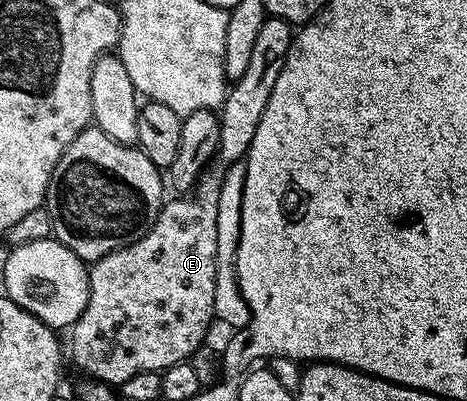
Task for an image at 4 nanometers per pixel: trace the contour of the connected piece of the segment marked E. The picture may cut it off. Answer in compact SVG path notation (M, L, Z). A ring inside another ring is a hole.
M266 17L263 21L263 29L259 29L255 37L255 45L251 48L251 57L247 57L247 69L243 69L243 77L239 77L228 88L227 94L219 107L219 150L215 156L215 161L202 171L197 178L195 192L197 199L173 199L162 206L161 212L157 214L155 225L151 225L149 232L143 237L133 239L122 245L118 251L112 251L110 255L105 255L89 267L89 296L87 305L83 313L78 317L77 322L71 328L73 334L73 359L78 367L86 371L85 375L90 380L96 380L108 385L120 385L126 383L135 373L147 373L148 371L166 371L171 365L186 362L197 352L206 342L205 334L209 331L209 326L215 323L215 279L216 279L216 207L219 205L219 193L225 188L225 172L233 163L244 160L249 153L251 141L255 141L255 129L259 129L259 121L263 117L263 109L267 109L267 101L271 101L271 93L275 89L275 81L279 81L279 73L285 64L285 58L289 52L289 47L293 43L294 28L285 19L275 19Z

